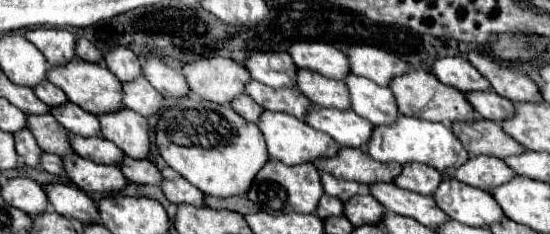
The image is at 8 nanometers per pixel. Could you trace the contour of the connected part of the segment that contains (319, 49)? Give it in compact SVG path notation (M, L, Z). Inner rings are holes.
M298 42L288 48L288 54L298 68L314 70L332 80L346 80L350 74L350 62L344 52L322 42Z

